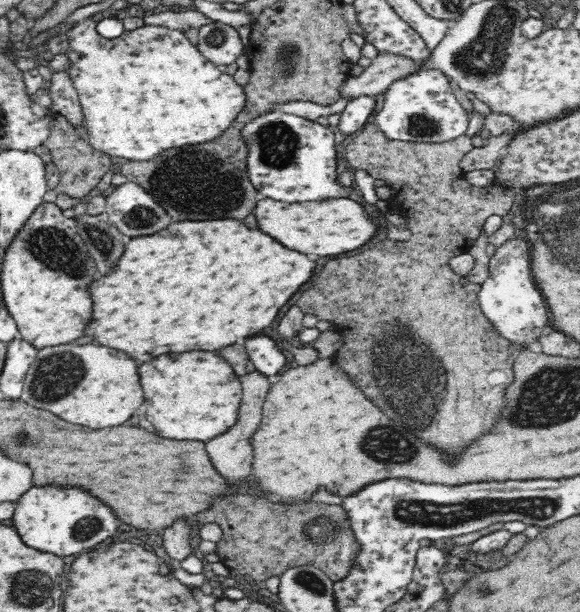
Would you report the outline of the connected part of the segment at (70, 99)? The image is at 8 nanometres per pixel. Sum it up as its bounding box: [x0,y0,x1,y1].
[45,70,83,124]

